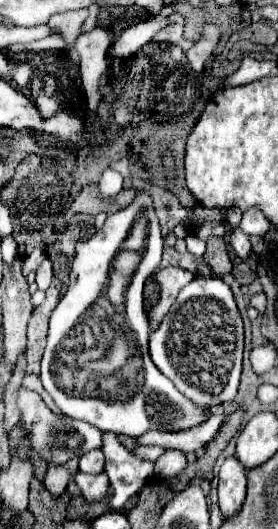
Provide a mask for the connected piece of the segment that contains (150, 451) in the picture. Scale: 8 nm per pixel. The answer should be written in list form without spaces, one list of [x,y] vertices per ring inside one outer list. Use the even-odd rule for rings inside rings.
[[[136,447],[134,451],[132,451],[136,457],[140,457],[140,459],[146,459],[146,461],[152,461],[152,463],[156,463],[158,461],[158,457],[162,457],[164,455],[164,449],[162,447]]]

